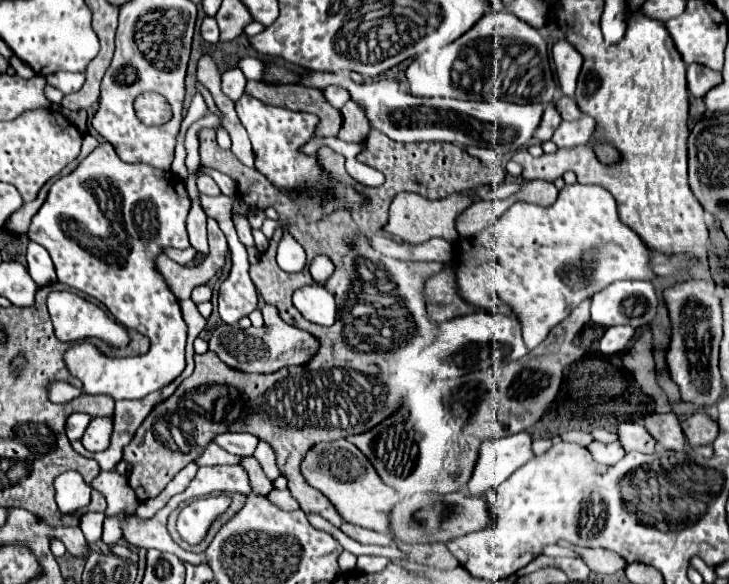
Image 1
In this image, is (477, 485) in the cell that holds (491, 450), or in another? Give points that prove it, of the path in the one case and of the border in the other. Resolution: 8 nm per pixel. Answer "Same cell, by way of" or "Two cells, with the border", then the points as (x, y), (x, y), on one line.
Same cell, by way of (483, 468)

